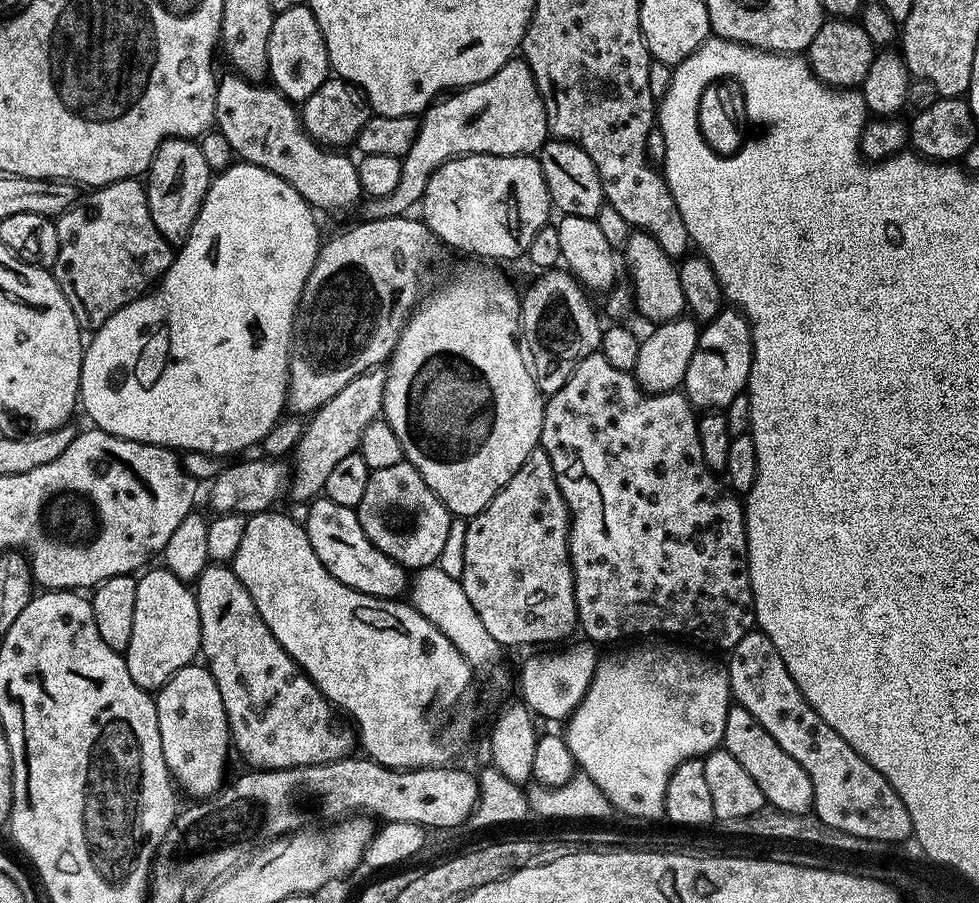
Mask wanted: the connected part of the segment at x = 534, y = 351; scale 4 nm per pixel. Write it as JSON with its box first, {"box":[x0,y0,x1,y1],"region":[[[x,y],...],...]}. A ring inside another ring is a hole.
{"box":[522,266,602,397],"region":[[[557,266],[541,271],[537,276],[540,277],[522,292],[522,340],[530,357],[536,385],[545,397],[549,397],[562,390],[562,386],[566,386],[570,374],[574,374],[582,358],[599,349],[602,323],[600,324],[599,318],[596,317],[591,302],[587,300],[589,297],[585,289],[571,272]]]}

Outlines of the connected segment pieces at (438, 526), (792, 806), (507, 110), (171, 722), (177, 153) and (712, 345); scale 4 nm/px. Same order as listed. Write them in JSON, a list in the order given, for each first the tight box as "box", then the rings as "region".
[{"box":[356,462,453,570],"region":[[[407,462],[398,466],[386,466],[377,472],[372,471],[370,482],[366,482],[366,494],[362,494],[362,502],[356,507],[356,517],[362,530],[366,530],[366,538],[370,538],[370,542],[374,542],[374,546],[378,546],[382,554],[389,556],[405,570],[430,568],[437,563],[453,519],[452,513],[436,497],[434,490],[426,486],[418,470]]]},{"box":[722,706,814,815],"region":[[[739,706],[729,707],[722,747],[734,754],[734,759],[749,772],[750,778],[758,782],[758,790],[762,790],[765,801],[772,808],[790,815],[813,811],[814,790],[806,770],[802,770],[802,766],[798,766],[798,762],[794,762],[794,758],[790,758],[790,754],[786,754],[786,750],[782,750],[774,738],[770,738],[770,734],[766,734],[766,726],[762,726],[762,722],[758,722],[750,710]]]},{"box":[363,58,550,219],"region":[[[513,58],[498,70],[489,80],[481,84],[471,84],[469,88],[461,88],[437,99],[428,105],[426,111],[419,117],[420,129],[416,135],[414,146],[401,159],[401,181],[390,194],[385,197],[369,199],[363,205],[363,215],[367,219],[390,218],[411,213],[412,207],[419,205],[424,199],[426,182],[430,182],[430,174],[438,170],[448,160],[456,156],[473,156],[474,154],[490,154],[491,156],[527,156],[539,153],[540,147],[550,138],[546,106],[540,96],[538,86],[534,82],[534,74],[523,58]]]},{"box":[154,662,230,798],"region":[[[193,662],[175,672],[155,693],[154,699],[162,754],[173,781],[190,795],[196,796],[192,798],[215,796],[225,783],[228,748],[230,752],[228,715],[222,706],[218,682],[214,682],[211,672],[203,663]]]},{"box":[146,136,214,246],"region":[[[183,136],[164,140],[158,146],[152,165],[146,173],[150,218],[154,218],[154,226],[160,231],[162,238],[166,238],[173,246],[186,242],[214,175],[213,169],[208,169],[207,154],[196,144],[199,143],[195,139]]]},{"box":[682,306,752,410],"region":[[[726,306],[708,324],[700,328],[700,341],[696,344],[694,358],[690,358],[690,366],[686,366],[686,378],[682,391],[697,410],[723,410],[734,398],[747,389],[748,375],[752,369],[752,328],[744,313]]]}]

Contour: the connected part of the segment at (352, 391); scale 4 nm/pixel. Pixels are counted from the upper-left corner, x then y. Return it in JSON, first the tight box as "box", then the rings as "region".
{"box":[290,367,387,502],"region":[[[387,367],[367,369],[307,417],[304,433],[294,447],[296,472],[294,468],[290,476],[290,492],[292,488],[294,499],[308,502],[319,497],[326,486],[327,476],[334,471],[338,461],[359,449],[362,430],[366,430],[366,426],[370,426],[370,422],[378,419],[384,411],[387,378]]]}

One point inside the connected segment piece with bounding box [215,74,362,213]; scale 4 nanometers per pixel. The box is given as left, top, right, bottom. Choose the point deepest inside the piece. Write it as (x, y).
(263, 126)

